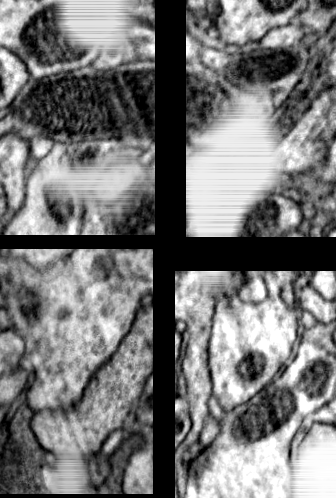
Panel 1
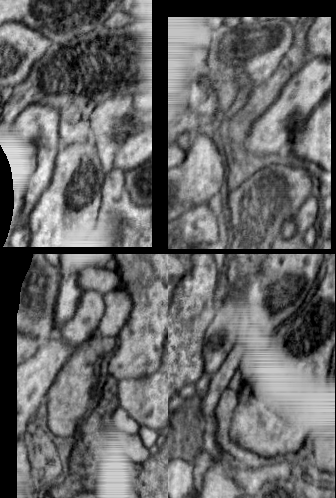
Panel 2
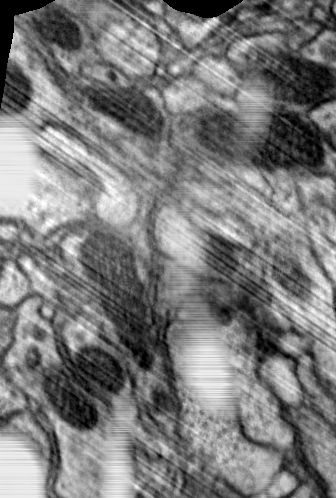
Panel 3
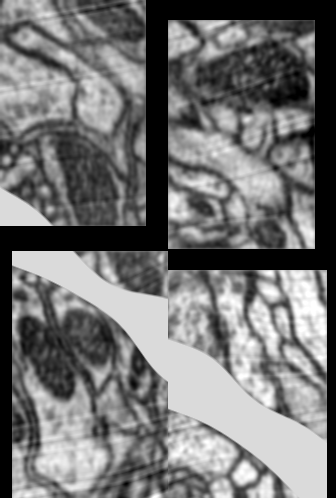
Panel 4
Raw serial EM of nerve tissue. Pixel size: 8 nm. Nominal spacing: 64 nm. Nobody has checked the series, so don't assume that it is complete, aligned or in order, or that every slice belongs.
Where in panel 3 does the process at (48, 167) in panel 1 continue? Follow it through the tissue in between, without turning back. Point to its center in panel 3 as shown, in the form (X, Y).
(296, 282)

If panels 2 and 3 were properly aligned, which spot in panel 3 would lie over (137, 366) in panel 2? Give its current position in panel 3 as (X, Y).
(266, 432)

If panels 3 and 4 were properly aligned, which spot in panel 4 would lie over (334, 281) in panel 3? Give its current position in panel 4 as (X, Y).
(304, 234)

